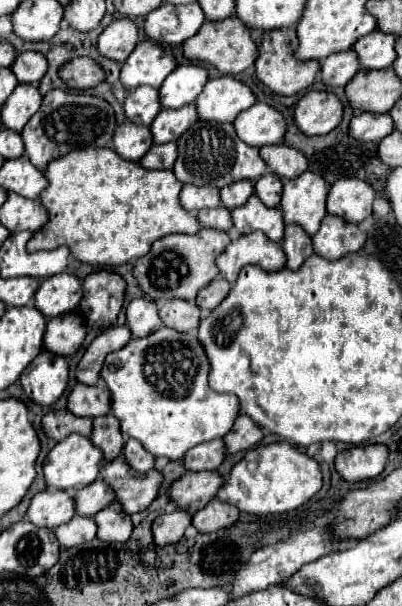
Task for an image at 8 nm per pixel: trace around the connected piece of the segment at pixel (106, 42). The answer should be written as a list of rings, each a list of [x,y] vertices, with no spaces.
[[[115,19],[99,37],[99,51],[115,61],[125,61],[135,49],[139,39],[139,29],[133,19]]]

